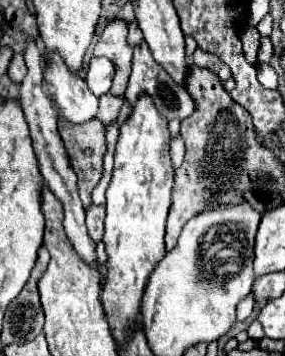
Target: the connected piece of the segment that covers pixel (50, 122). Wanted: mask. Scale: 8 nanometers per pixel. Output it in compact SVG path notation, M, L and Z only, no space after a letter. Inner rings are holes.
M27 40L27 48L25 48L25 64L29 68L27 76L23 78L21 82L21 94L19 94L19 100L21 100L21 108L25 112L25 120L29 124L29 130L31 130L31 140L33 140L33 148L37 152L37 158L39 158L39 170L45 178L45 184L47 188L61 200L63 208L65 208L65 234L67 238L71 240L71 244L75 246L75 252L79 252L79 256L99 272L99 276L105 280L105 266L101 266L97 262L97 256L95 256L95 248L97 244L89 238L87 234L87 228L85 228L85 210L83 210L83 204L79 200L79 192L77 192L77 176L75 172L71 170L69 166L69 160L67 160L67 154L63 150L63 140L59 136L59 130L57 130L57 122L59 122L59 114L55 112L55 106L51 104L51 98L43 92L43 58L41 58L41 52L37 48L37 42L35 40Z

